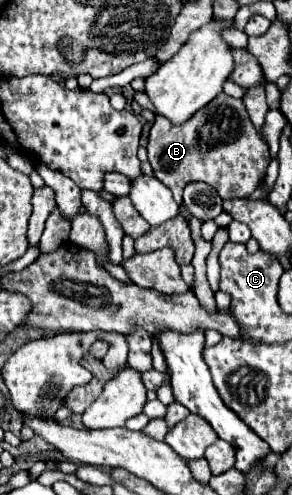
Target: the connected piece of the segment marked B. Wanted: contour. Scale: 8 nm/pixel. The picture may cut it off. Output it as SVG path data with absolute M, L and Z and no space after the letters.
M220 93L204 111L198 111L188 123L172 127L162 115L156 117L150 131L150 165L154 175L174 193L178 205L182 205L182 191L192 181L204 181L212 185L222 199L248 197L260 185L270 165L268 145L254 129L242 99Z

